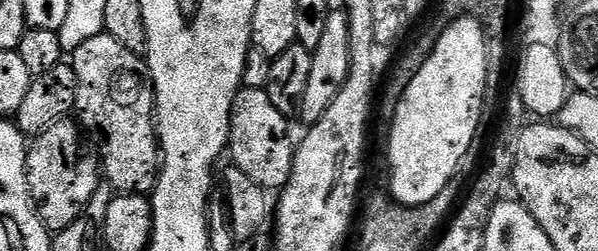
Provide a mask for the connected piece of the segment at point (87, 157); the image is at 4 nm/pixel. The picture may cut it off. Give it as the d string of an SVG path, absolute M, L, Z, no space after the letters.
M63 118L48 126L48 130L33 137L26 153L26 181L30 187L30 198L38 209L42 225L51 234L63 232L72 226L72 222L83 219L100 183L99 149L97 152L86 141L87 133L72 121Z

